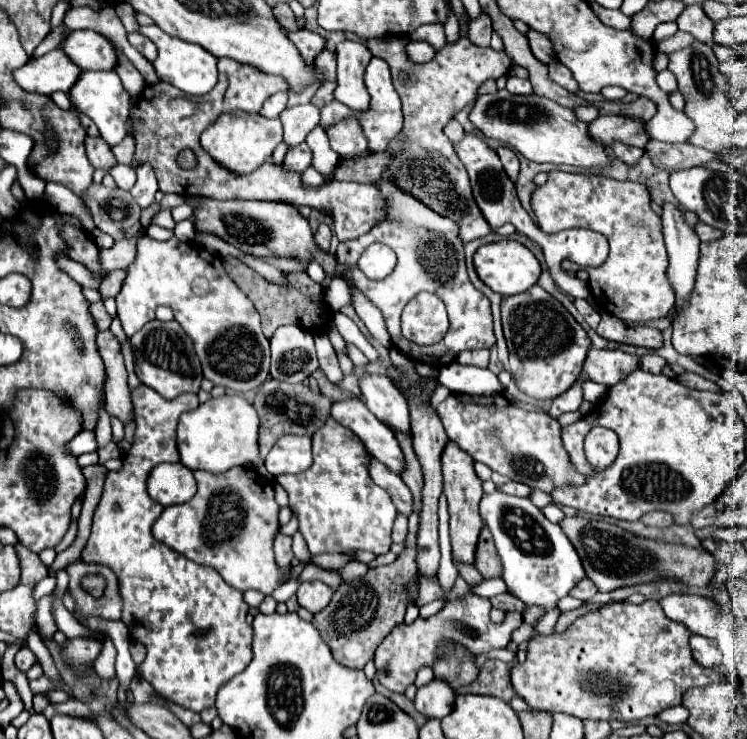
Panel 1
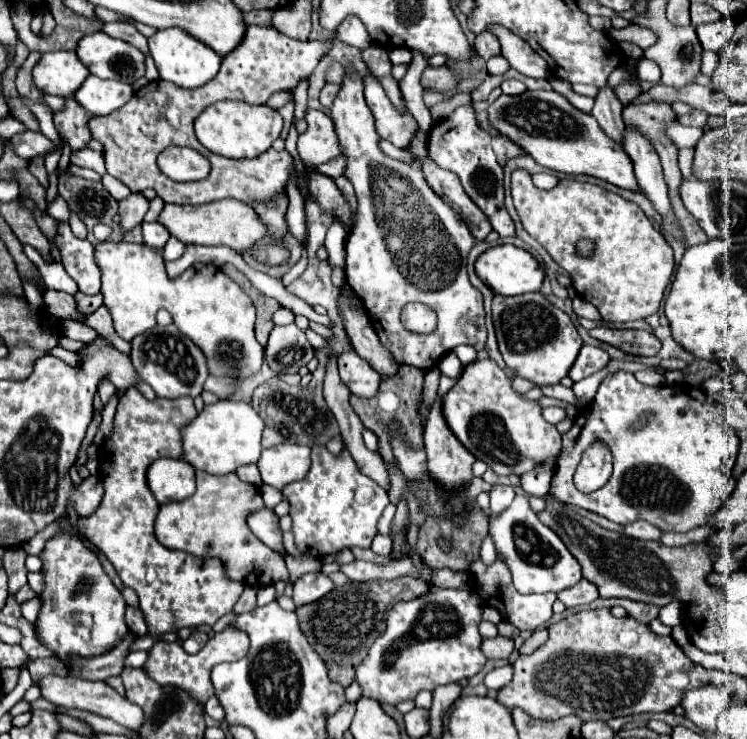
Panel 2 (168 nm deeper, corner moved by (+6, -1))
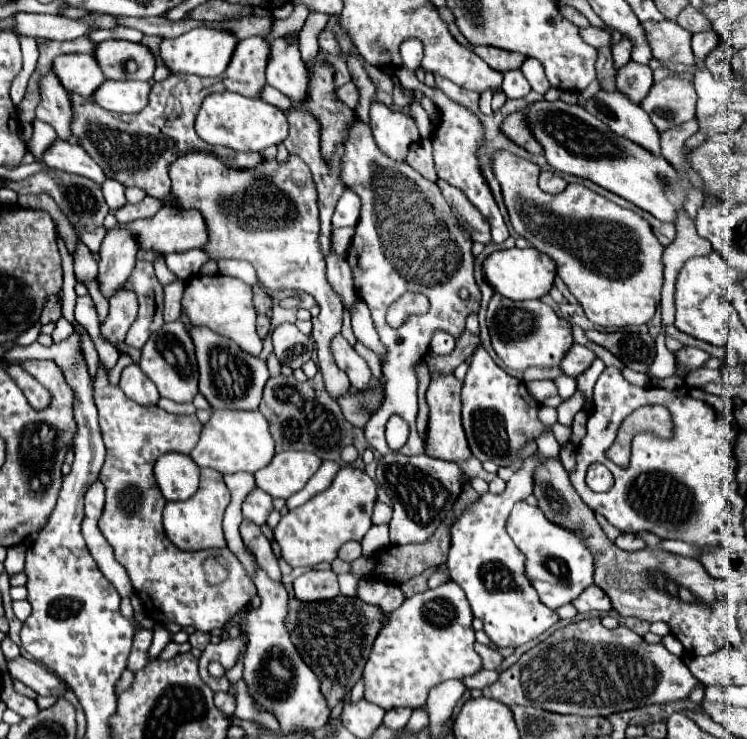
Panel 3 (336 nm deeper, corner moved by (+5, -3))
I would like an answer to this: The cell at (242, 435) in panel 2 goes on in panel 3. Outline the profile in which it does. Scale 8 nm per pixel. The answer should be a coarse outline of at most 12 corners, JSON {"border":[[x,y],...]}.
{"border":[[212,410],[190,458],[222,474],[274,456],[258,410]]}

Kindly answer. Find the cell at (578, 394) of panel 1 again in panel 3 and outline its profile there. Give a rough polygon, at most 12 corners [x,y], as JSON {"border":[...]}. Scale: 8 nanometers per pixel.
{"border":[[542,406],[538,418],[552,426],[558,422],[556,408]]}

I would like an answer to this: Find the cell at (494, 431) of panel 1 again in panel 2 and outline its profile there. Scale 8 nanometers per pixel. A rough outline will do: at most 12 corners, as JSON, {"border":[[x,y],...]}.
{"border":[[491,358],[443,396],[461,444],[499,476],[561,452],[541,406]]}

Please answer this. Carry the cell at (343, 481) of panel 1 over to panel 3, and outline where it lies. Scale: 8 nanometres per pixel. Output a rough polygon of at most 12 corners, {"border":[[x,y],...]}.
{"border":[[346,464],[282,516],[292,568],[332,562],[372,526],[376,482]]}

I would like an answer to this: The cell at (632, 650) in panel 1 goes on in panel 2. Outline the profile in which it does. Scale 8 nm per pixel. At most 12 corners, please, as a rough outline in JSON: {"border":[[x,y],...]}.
{"border":[[585,610],[497,692],[543,720],[669,712],[729,676]]}

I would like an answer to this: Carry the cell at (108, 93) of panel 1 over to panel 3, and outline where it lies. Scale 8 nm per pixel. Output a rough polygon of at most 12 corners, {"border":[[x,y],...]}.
{"border":[[106,80],[92,96],[104,110],[140,112],[148,82]]}

